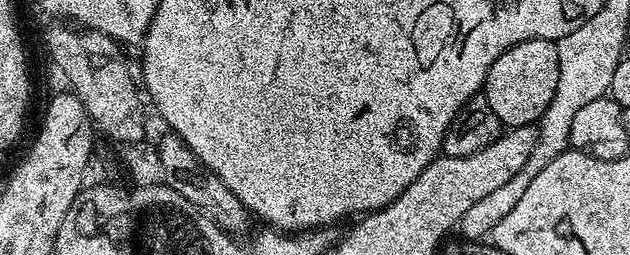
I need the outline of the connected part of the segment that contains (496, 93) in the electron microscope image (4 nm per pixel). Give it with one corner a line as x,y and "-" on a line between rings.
529,40
504,50
504,54
492,62
484,95
488,106
492,106
492,114
496,114
507,129
537,125
544,110
548,110
548,102
552,102
552,94
556,94
556,82
560,82
557,43
553,40

